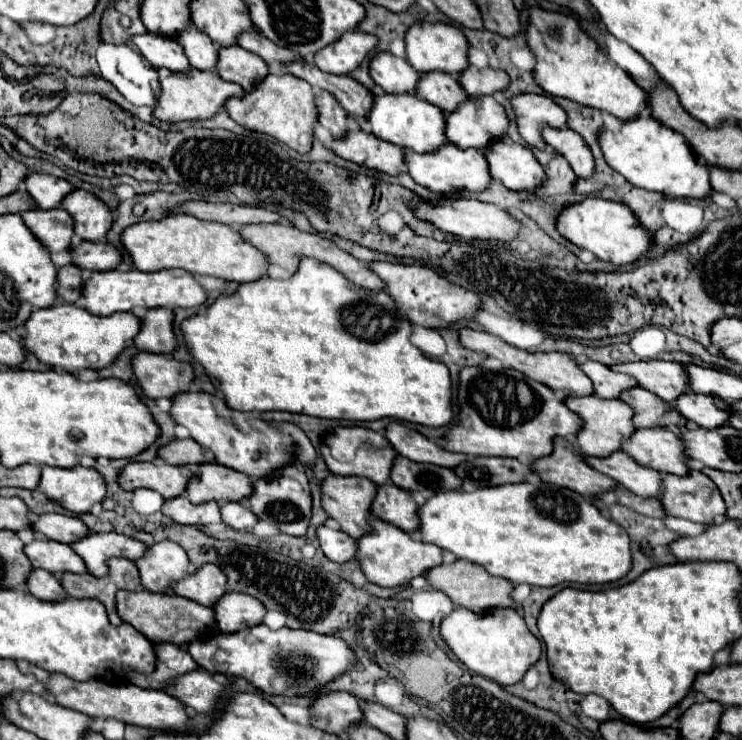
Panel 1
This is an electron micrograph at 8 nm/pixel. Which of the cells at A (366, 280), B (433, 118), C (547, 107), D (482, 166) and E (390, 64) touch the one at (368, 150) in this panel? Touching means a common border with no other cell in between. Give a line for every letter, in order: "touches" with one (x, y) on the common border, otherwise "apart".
A: apart
B: touches (388, 141)
C: apart
D: touches (403, 160)
E: apart

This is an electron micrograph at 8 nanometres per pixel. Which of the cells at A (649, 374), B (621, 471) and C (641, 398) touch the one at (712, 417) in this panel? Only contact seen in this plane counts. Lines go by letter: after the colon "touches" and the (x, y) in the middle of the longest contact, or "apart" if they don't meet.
A: touches (678, 396)
B: apart
C: touches (678, 413)

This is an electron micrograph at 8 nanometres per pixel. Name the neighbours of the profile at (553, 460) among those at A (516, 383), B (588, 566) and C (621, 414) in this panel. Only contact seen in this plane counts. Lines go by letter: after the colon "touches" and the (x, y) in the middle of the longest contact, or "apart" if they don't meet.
A: touches (551, 446)
B: touches (563, 487)
C: touches (577, 447)

